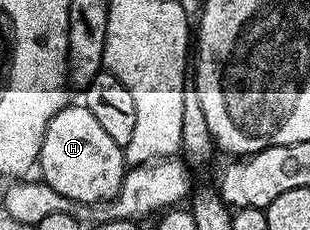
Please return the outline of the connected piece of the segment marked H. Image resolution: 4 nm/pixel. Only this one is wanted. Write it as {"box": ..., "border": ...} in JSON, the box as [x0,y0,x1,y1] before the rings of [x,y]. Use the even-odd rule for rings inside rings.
{"box":[37,106,128,205],"border":[[[63,106],[62,110],[56,112],[52,117],[52,121],[44,133],[37,166],[42,167],[41,178],[47,185],[74,203],[79,205],[104,203],[120,189],[122,176],[126,174],[128,164],[124,158],[123,148],[118,147],[116,141],[112,141],[112,137],[108,137],[108,133],[104,133],[104,128],[97,123],[96,117],[92,117],[92,113],[88,113],[86,106],[77,106]]]}

